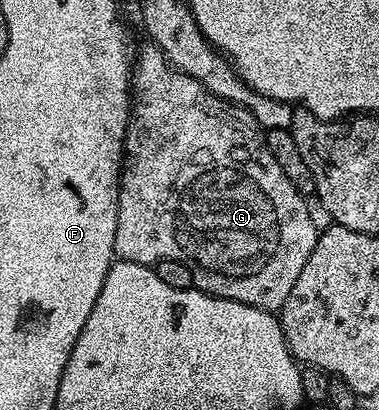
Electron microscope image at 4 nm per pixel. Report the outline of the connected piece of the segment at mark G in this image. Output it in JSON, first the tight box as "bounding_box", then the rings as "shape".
{"bounding_box":[114,46,320,313],"shape":[[[146,46],[143,52],[141,49],[137,53],[132,73],[132,115],[126,127],[126,147],[118,185],[118,213],[114,239],[114,255],[118,260],[151,266],[157,264],[159,260],[184,262],[184,266],[192,270],[194,287],[199,292],[244,302],[248,306],[262,308],[265,312],[277,313],[284,306],[288,294],[292,294],[292,286],[296,286],[296,278],[300,278],[300,270],[304,270],[304,262],[308,262],[308,254],[312,254],[318,241],[320,229],[312,226],[312,218],[308,218],[306,201],[307,197],[298,192],[296,186],[288,182],[288,178],[284,178],[284,170],[280,170],[276,158],[272,158],[268,150],[263,128],[249,110],[224,98],[216,98],[216,94],[200,86],[196,78],[184,74],[179,68],[173,68],[159,48]]]}

